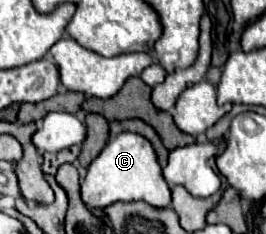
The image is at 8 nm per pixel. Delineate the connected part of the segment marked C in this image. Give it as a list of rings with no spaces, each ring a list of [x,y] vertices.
[[[120,133],[116,139],[110,139],[108,145],[102,149],[102,153],[90,163],[88,167],[88,173],[86,173],[86,179],[82,183],[82,201],[88,205],[88,207],[108,207],[116,201],[144,201],[156,209],[162,209],[162,207],[170,207],[172,205],[172,193],[170,193],[170,187],[168,183],[164,181],[164,175],[162,175],[162,167],[158,163],[158,157],[156,157],[156,151],[154,147],[150,145],[148,139],[144,139],[142,135],[136,135],[136,133]]]

